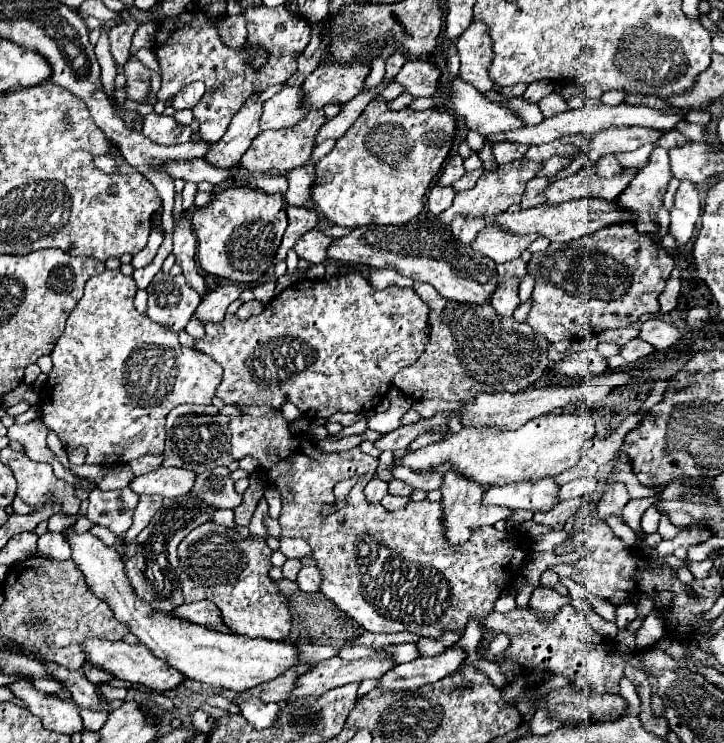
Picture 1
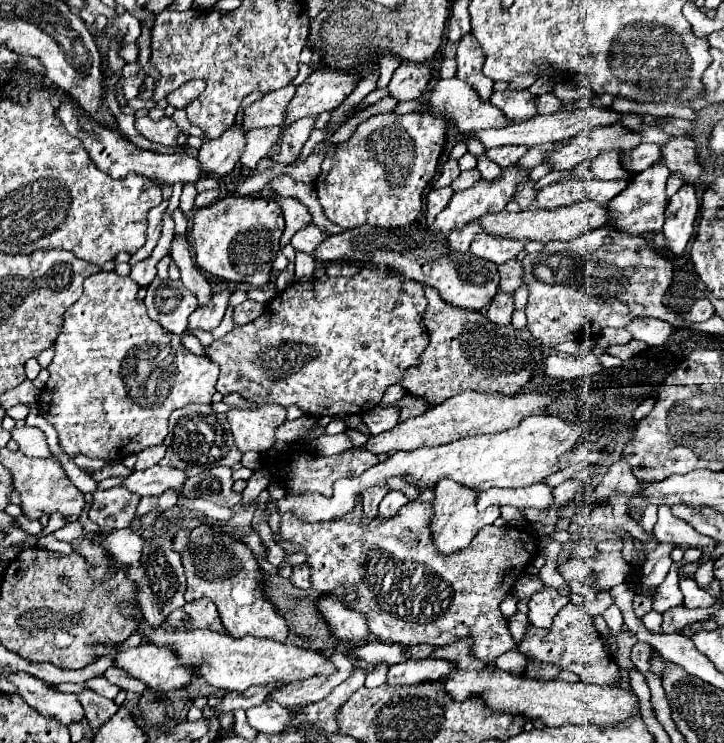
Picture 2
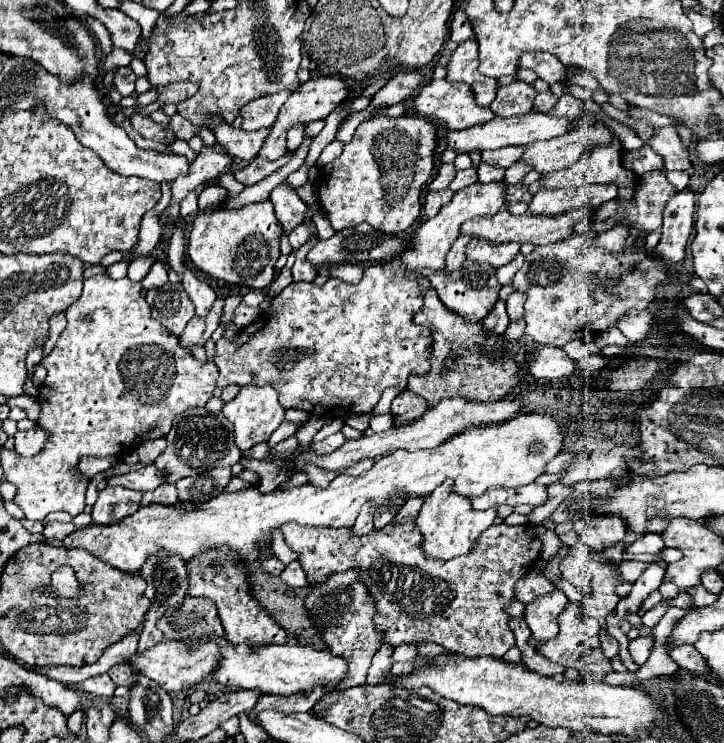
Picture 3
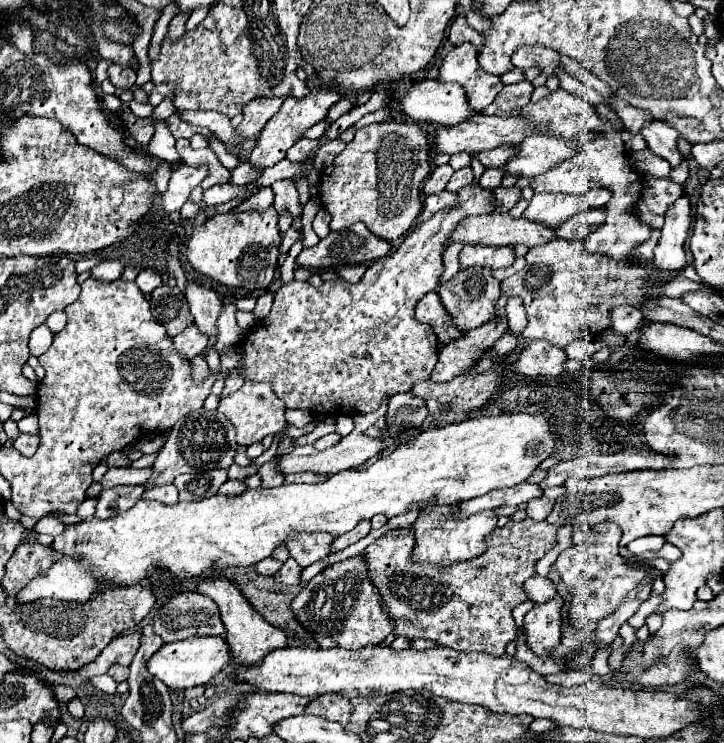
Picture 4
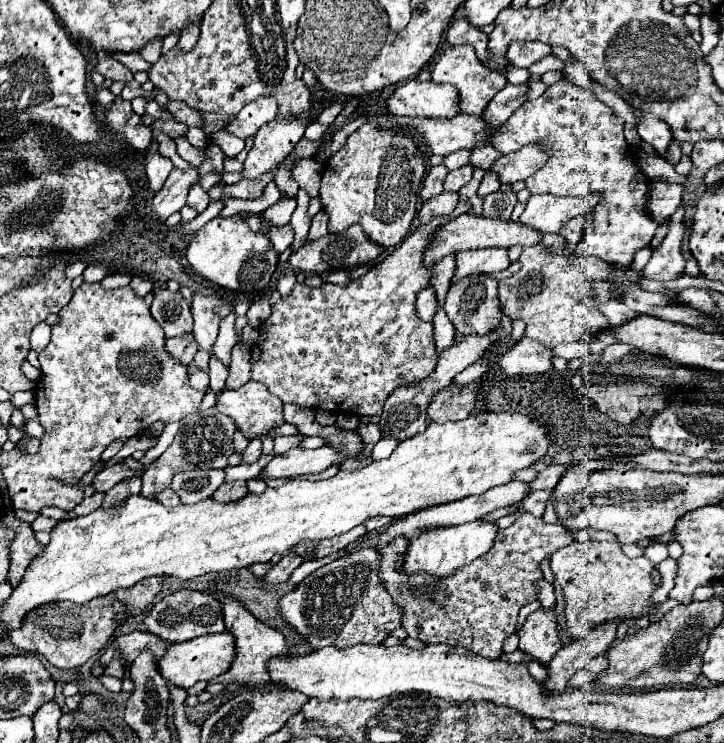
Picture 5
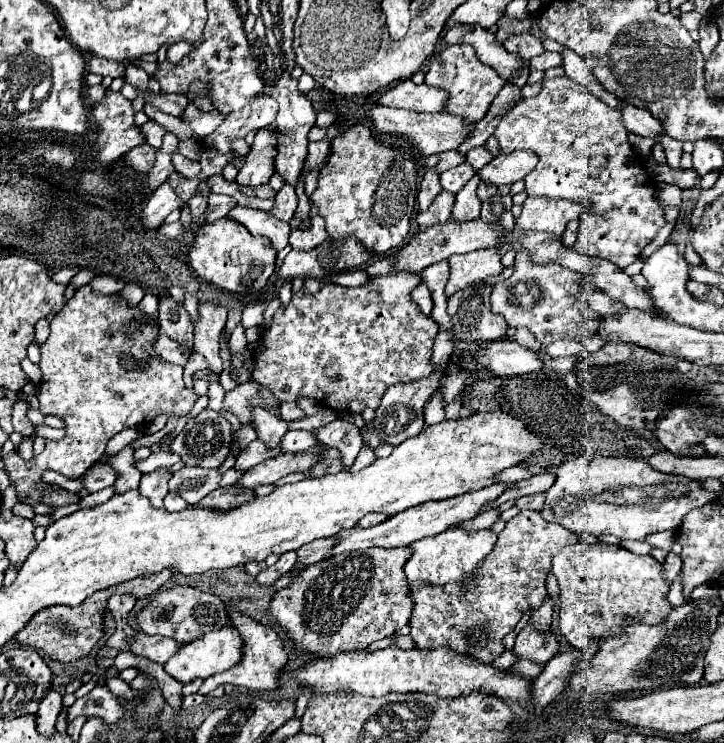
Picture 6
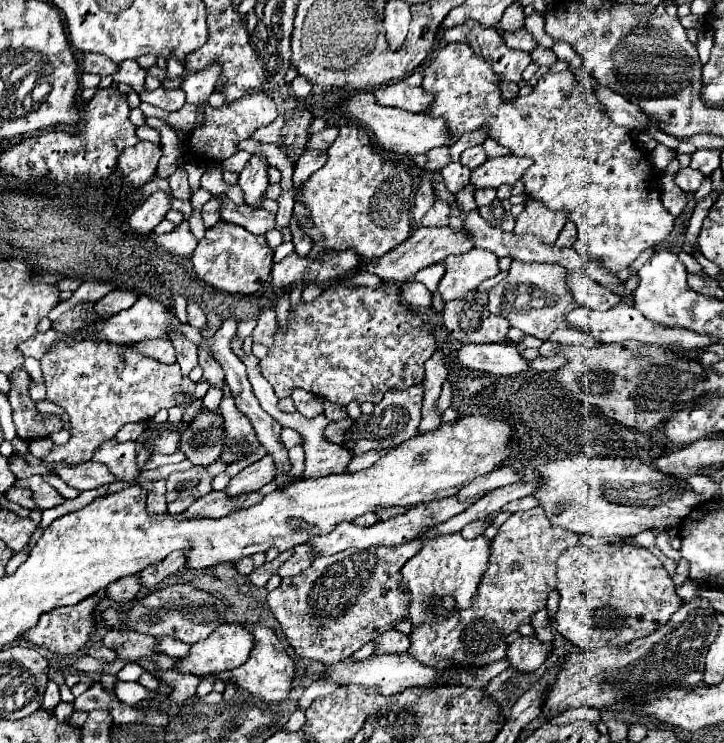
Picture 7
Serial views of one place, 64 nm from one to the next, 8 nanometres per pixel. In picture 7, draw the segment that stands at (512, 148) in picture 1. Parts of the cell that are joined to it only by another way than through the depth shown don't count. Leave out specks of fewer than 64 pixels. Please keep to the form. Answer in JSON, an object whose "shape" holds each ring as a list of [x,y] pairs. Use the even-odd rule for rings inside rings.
{"shape":[[[472,146],[472,148],[468,148],[468,150],[464,150],[462,152],[462,156],[460,156],[460,162],[464,164],[464,166],[468,166],[470,170],[474,170],[474,168],[478,168],[482,162],[486,162],[486,152],[484,152],[484,148],[482,146]]]}

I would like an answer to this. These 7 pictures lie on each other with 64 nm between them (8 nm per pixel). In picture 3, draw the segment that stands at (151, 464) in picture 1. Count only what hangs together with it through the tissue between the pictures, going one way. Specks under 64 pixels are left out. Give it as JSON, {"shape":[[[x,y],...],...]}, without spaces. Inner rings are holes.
{"shape":[[[162,437],[156,440],[143,441],[138,445],[136,452],[139,460],[148,465],[154,463],[156,458],[164,452],[166,446],[166,440]]]}

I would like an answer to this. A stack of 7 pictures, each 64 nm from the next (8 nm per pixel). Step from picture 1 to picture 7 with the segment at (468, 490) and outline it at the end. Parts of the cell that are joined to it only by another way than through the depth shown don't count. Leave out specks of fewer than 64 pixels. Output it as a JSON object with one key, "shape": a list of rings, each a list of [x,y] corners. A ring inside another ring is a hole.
{"shape":[[[460,534],[436,536],[432,540],[426,540],[422,550],[402,566],[402,588],[406,588],[412,596],[406,614],[406,620],[412,624],[412,630],[416,630],[422,624],[434,622],[434,600],[450,596],[456,600],[456,610],[472,606],[474,596],[478,592],[478,578],[488,566],[488,544],[490,542],[482,536],[474,540],[464,540]]]}

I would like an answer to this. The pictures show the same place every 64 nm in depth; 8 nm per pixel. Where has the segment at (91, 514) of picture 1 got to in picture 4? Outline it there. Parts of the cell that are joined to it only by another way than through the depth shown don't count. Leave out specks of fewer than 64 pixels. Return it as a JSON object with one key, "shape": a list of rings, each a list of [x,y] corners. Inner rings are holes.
{"shape":[[[116,486],[110,490],[100,492],[100,502],[96,506],[98,518],[110,518],[116,516],[136,504],[136,500],[142,496],[144,486]]]}

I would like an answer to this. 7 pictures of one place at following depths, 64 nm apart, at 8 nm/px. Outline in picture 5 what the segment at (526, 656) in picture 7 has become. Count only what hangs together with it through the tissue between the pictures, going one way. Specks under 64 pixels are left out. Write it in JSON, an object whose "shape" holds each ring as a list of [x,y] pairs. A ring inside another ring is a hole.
{"shape":[[[540,608],[538,612],[532,612],[526,624],[518,630],[518,636],[520,636],[518,650],[540,660],[542,664],[548,664],[554,658],[554,654],[562,648],[562,642],[556,632],[554,610]]]}

